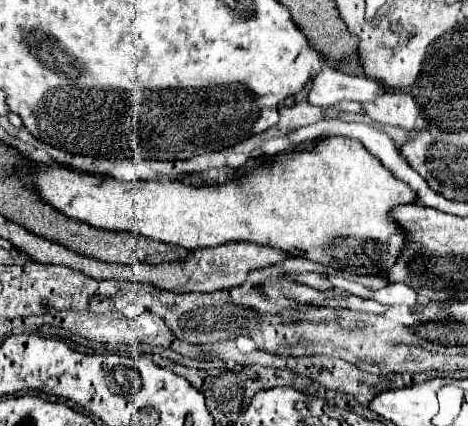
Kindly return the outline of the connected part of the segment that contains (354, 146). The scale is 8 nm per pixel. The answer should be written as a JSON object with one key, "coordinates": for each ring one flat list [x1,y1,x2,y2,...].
{"coordinates":[[334,136,318,142,310,152,294,152,278,156,270,166,252,170,244,184,214,184,190,186,180,180,170,182,118,182,114,178,100,178,68,168,36,166,40,196,60,208,66,216,88,222,96,228,134,230,150,240,180,244,184,248,210,248,228,242,254,242,264,246,284,248,292,256,306,256,354,274,380,274,392,268,404,250,406,232,390,216,392,208,414,202,416,190,398,180,378,156,370,154,360,140]]}

